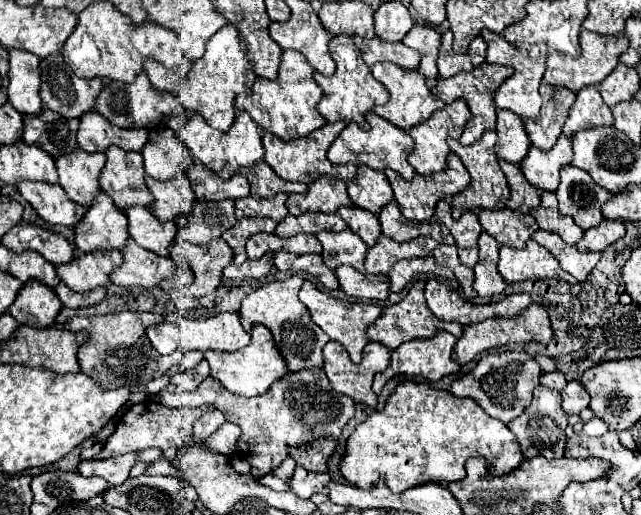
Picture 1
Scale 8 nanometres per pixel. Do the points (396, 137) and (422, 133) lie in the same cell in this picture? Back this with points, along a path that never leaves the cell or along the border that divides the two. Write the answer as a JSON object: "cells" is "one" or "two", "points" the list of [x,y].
{"cells":"two","points":[[409,132],[410,136],[414,139],[414,150],[412,150],[412,153],[408,156],[408,162],[417,173]]}

